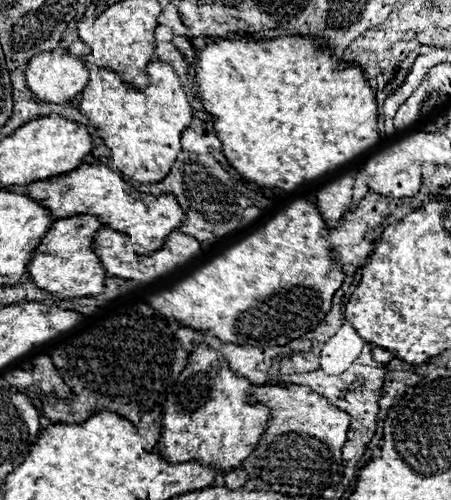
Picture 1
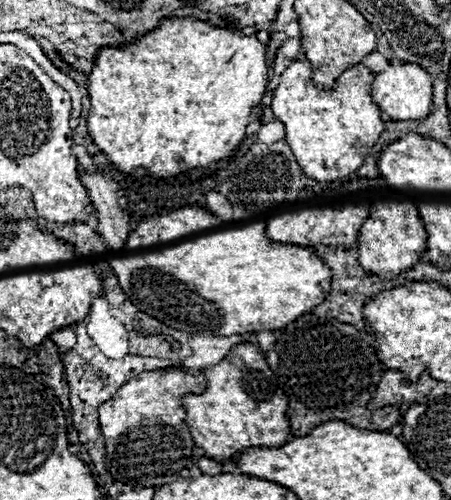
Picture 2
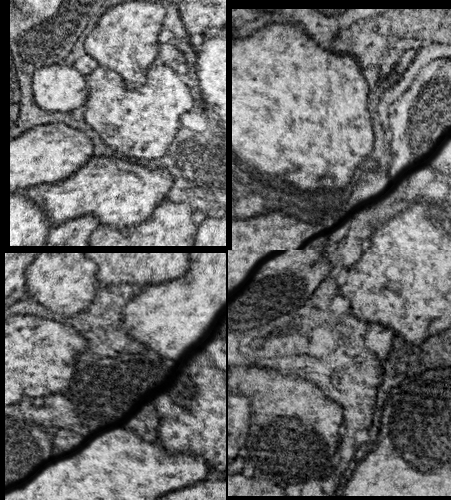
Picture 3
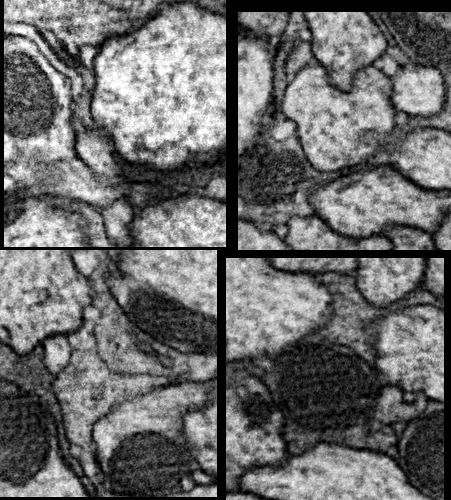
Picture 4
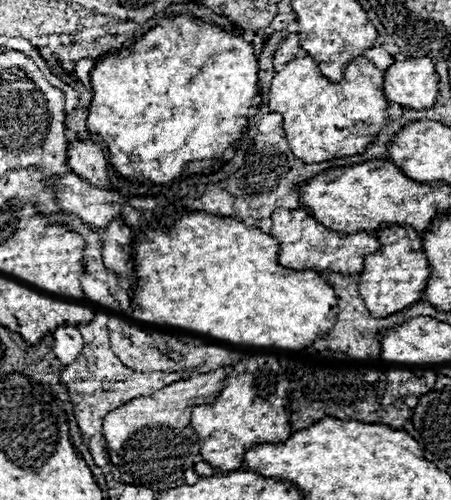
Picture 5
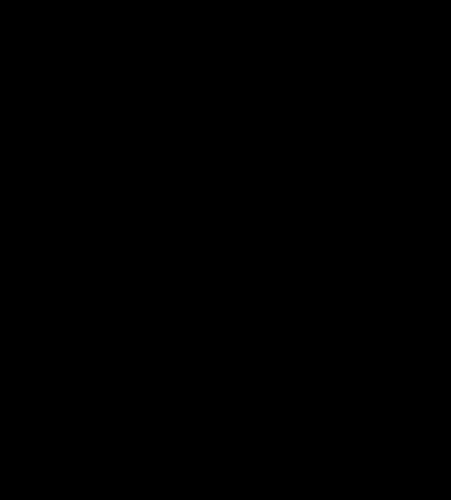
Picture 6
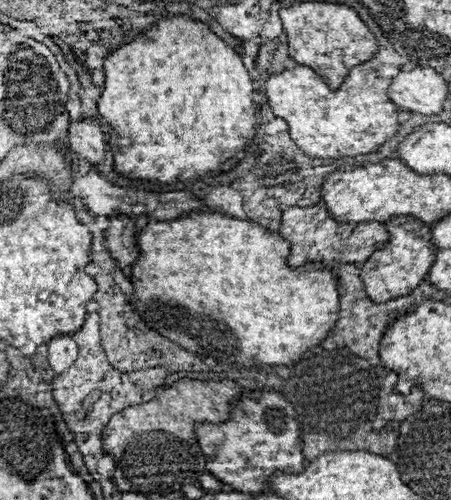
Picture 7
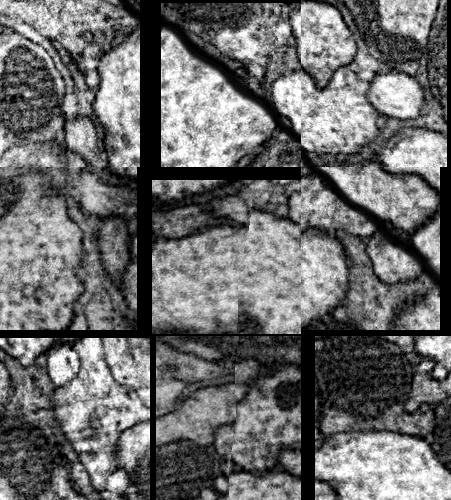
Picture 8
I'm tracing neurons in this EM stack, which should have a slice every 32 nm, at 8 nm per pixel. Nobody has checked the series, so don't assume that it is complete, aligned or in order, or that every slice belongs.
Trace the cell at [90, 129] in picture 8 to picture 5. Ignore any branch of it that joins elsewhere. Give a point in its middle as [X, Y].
[88, 160]

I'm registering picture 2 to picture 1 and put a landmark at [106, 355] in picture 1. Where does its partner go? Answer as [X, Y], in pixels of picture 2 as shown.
[332, 373]

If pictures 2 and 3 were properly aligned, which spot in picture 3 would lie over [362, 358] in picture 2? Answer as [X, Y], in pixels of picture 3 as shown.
[94, 386]

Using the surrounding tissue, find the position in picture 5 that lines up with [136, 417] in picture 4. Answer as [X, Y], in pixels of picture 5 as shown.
[145, 410]

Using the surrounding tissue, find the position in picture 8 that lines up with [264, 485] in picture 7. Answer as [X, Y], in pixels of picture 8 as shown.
[268, 461]

